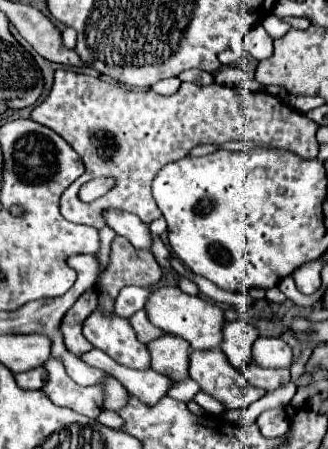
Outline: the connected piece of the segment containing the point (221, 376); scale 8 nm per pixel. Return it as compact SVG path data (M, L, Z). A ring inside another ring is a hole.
M195 350L191 354L191 364L189 364L189 376L201 386L201 390L215 400L223 404L225 410L245 410L249 404L257 402L259 398L265 396L265 390L253 388L245 376L233 368L227 360L227 356L221 350Z

